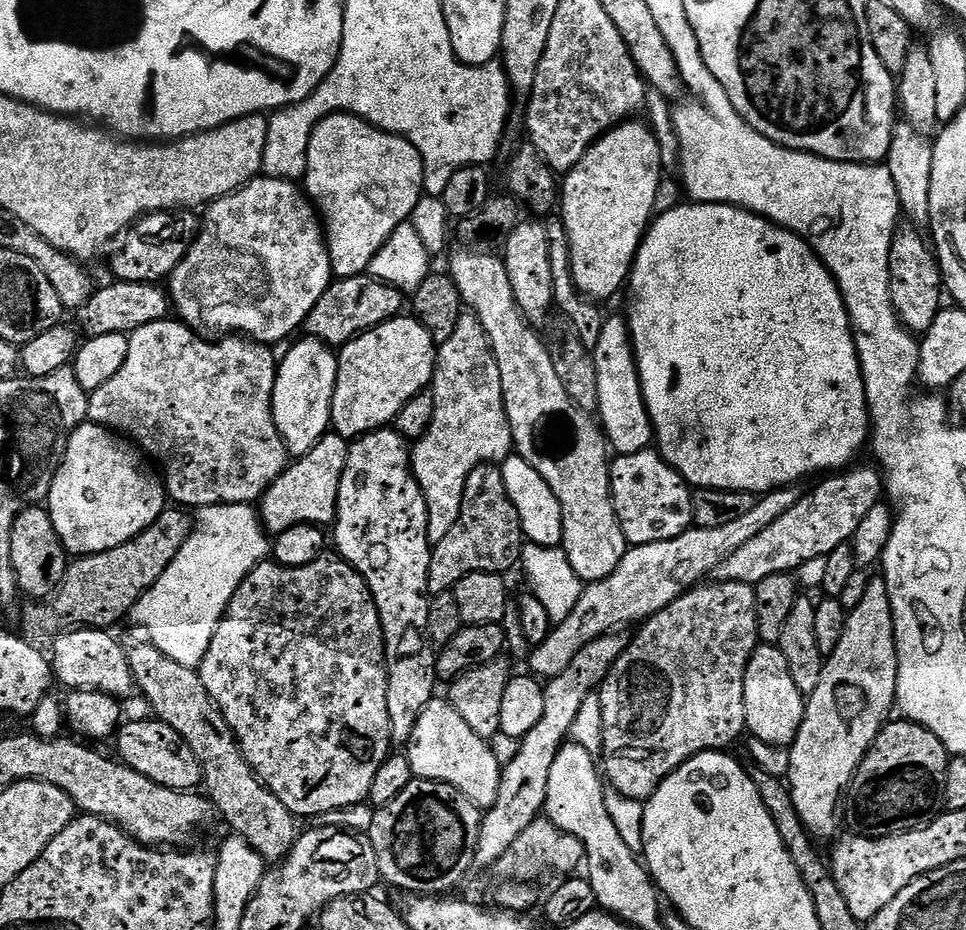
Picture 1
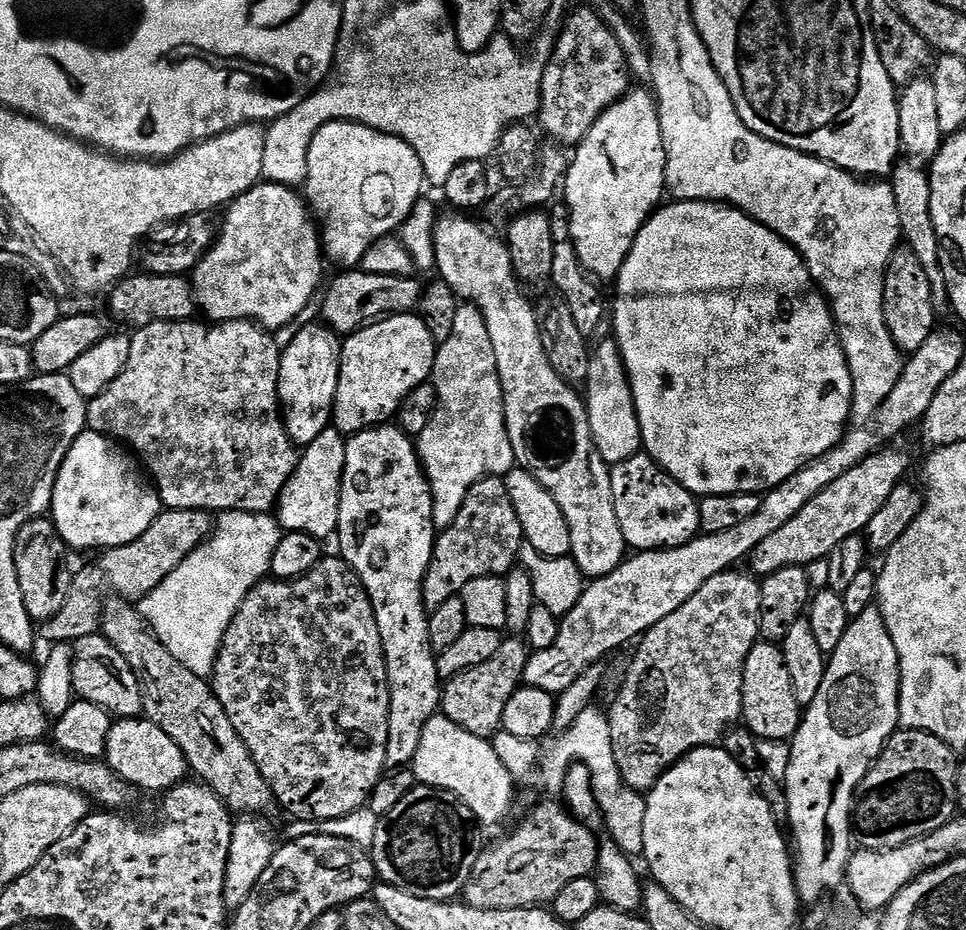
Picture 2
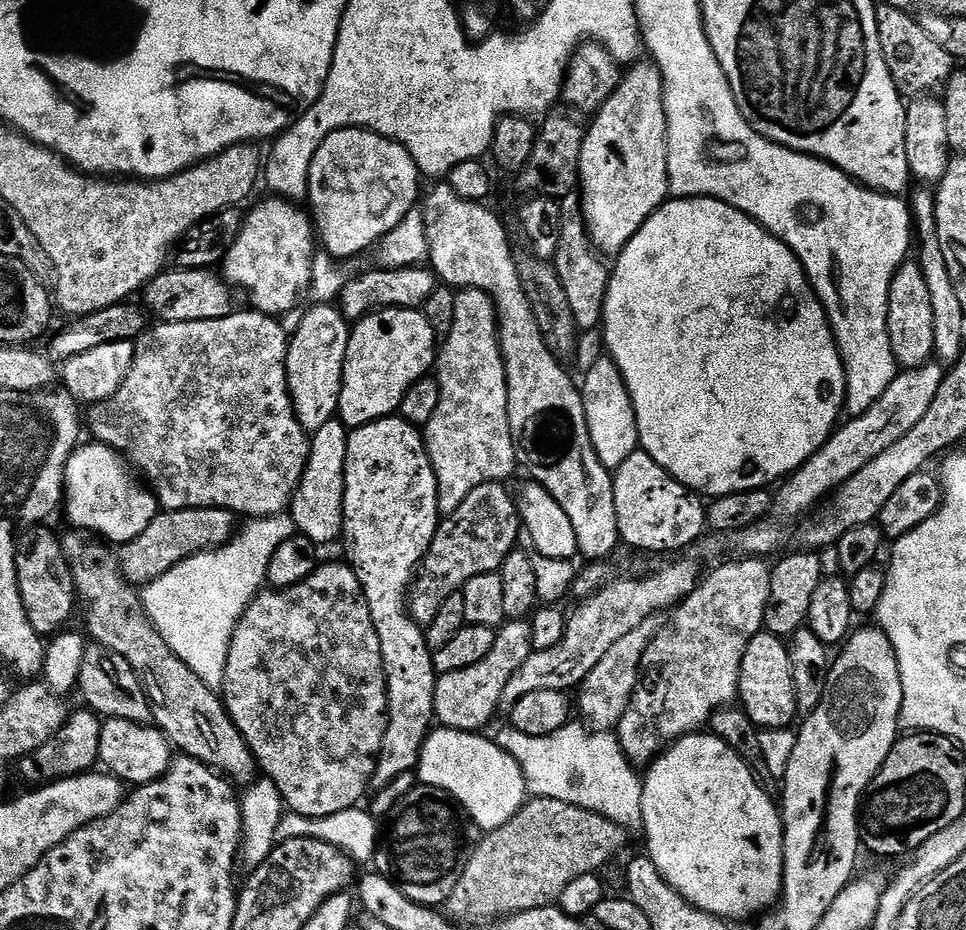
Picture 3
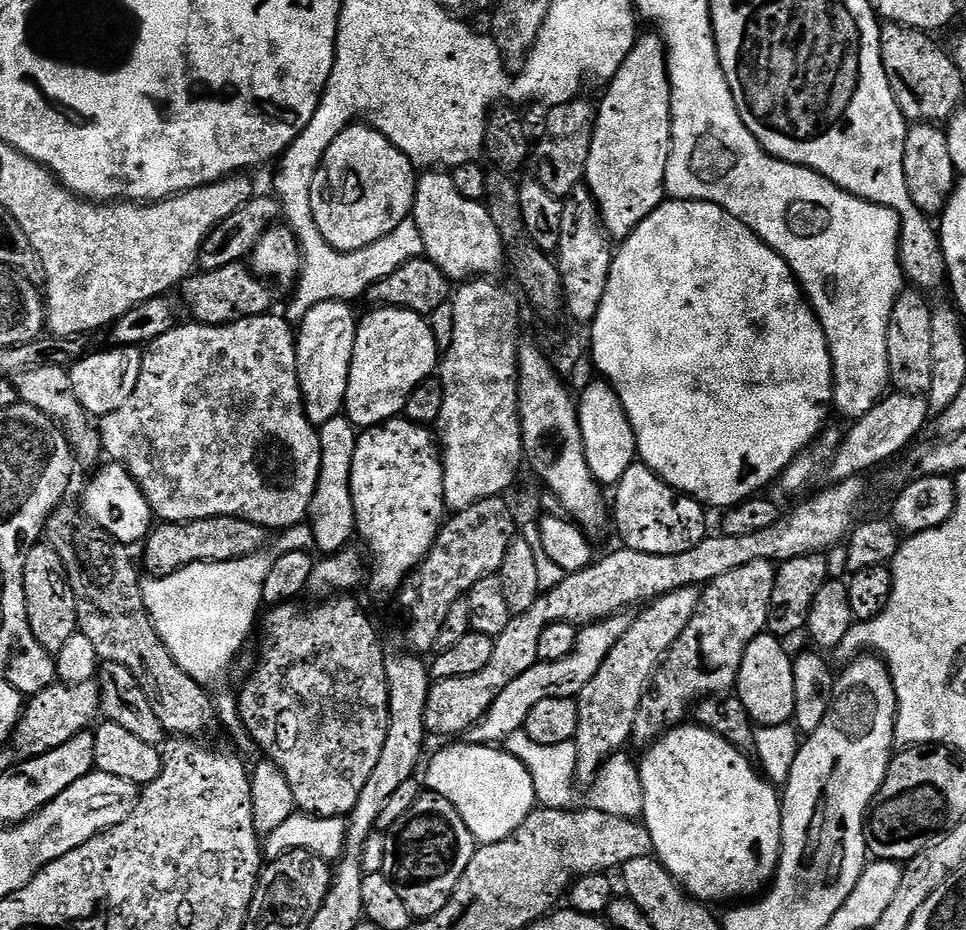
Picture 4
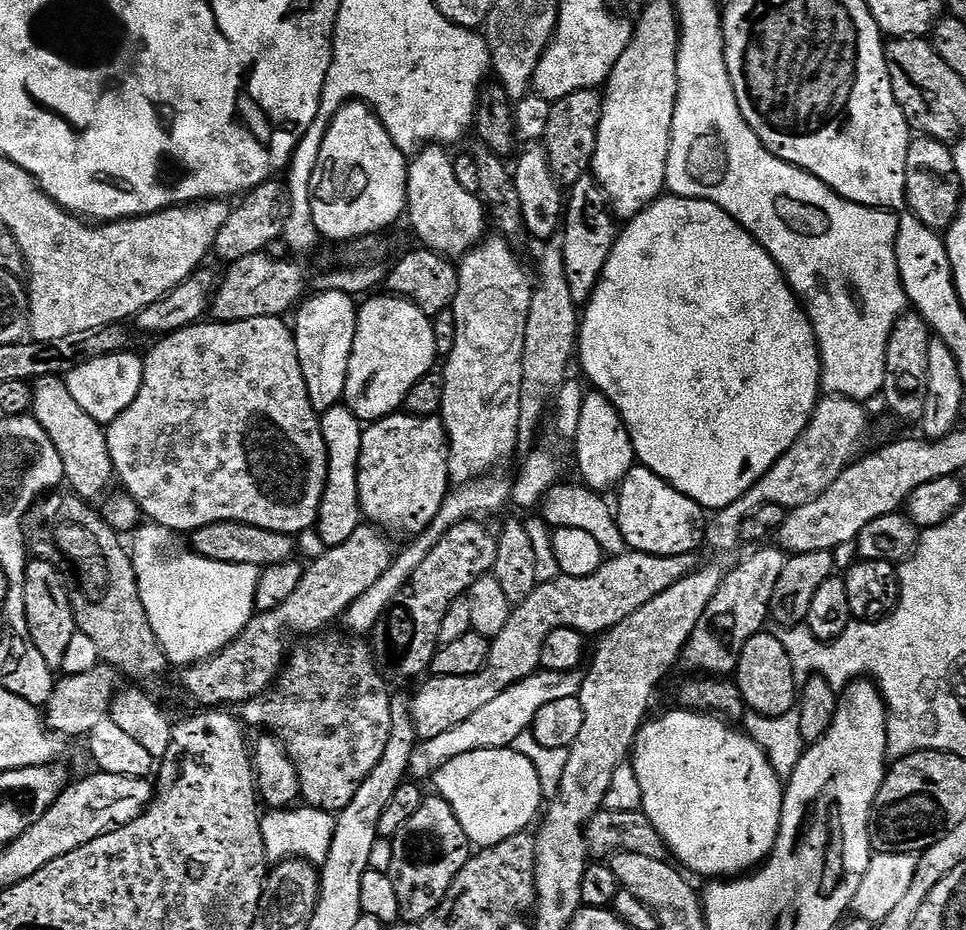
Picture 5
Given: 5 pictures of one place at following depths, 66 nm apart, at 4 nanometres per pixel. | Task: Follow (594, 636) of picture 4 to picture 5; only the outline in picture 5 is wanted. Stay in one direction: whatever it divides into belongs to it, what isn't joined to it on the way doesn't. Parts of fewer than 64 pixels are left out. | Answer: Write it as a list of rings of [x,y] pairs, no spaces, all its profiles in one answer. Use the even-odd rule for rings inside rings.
[[[537,670],[532,676],[528,676],[522,682],[498,694],[498,698],[492,699],[487,706],[482,706],[482,710],[478,710],[474,718],[466,718],[466,722],[458,722],[458,726],[438,734],[438,738],[420,740],[408,767],[411,779],[416,782],[431,781],[436,772],[442,770],[442,766],[446,766],[446,762],[458,758],[460,754],[470,754],[474,750],[498,750],[513,747],[531,729],[534,718],[538,718],[538,710],[542,710],[542,706],[548,705],[549,702],[558,702],[561,698],[579,696],[583,684],[584,678],[579,671]]]

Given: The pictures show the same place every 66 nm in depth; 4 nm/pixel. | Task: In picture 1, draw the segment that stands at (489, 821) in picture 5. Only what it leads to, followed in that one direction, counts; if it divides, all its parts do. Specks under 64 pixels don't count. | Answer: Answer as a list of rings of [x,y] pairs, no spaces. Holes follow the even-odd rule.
[[[434,698],[426,710],[418,714],[418,722],[414,722],[414,730],[406,745],[406,755],[413,777],[454,786],[481,810],[489,808],[494,798],[498,798],[502,765],[498,758],[494,758],[491,743],[478,738],[478,734],[462,722],[458,710],[454,710],[447,699]]]

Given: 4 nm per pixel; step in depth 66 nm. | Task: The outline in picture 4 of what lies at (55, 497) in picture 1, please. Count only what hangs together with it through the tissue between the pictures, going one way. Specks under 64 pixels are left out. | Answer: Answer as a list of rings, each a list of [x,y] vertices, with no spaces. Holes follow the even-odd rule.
[[[108,462],[97,467],[91,476],[92,481],[84,488],[84,504],[82,503],[84,515],[102,530],[110,533],[119,544],[133,546],[132,544],[138,543],[139,545],[152,531],[154,517],[150,502],[146,502],[142,490],[134,482],[132,475],[122,465]]]

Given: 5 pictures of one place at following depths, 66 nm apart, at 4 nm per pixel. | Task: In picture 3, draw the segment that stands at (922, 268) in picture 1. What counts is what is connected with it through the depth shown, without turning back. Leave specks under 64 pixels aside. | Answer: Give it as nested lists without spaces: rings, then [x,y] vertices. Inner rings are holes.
[[[905,262],[894,274],[894,278],[890,282],[886,326],[890,334],[890,350],[894,350],[894,358],[901,369],[920,368],[933,359],[936,351],[934,346],[934,306],[930,303],[930,290],[926,287],[926,278],[922,274],[919,263]]]

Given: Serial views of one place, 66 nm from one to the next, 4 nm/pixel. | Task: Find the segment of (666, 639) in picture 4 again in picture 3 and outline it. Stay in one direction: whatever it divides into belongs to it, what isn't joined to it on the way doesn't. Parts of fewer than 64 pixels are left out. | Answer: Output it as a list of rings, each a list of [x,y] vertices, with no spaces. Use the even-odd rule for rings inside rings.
[[[653,618],[642,622],[638,630],[630,630],[626,638],[614,642],[614,646],[610,646],[609,652],[602,658],[602,662],[598,662],[598,666],[594,666],[594,670],[590,670],[583,684],[579,685],[578,712],[584,715],[583,723],[591,731],[612,732],[619,729],[622,714],[626,714],[626,706],[630,706],[630,698],[634,694],[636,685],[640,683],[642,658],[653,638],[660,633],[662,624],[658,621],[659,619]]]

